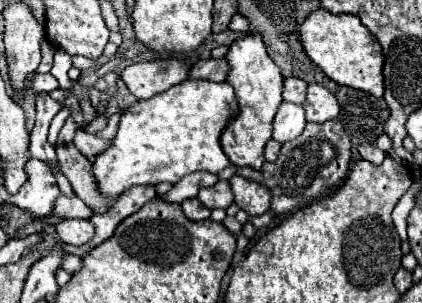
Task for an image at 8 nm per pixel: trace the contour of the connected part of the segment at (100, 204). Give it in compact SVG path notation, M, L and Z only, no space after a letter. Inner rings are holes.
M66 118L62 130L58 132L56 142L56 156L62 174L70 180L76 196L80 196L90 208L96 208L96 214L106 212L116 200L104 200L100 192L96 192L96 176L92 176L92 164L88 158L82 160L82 154L74 148L72 140L76 134L76 122L72 118Z

